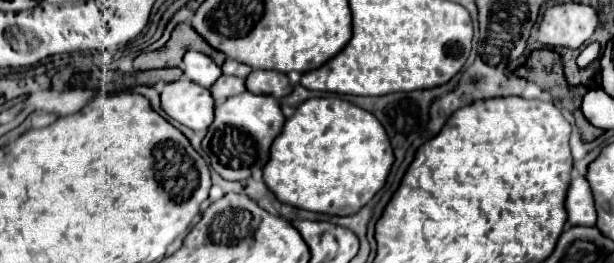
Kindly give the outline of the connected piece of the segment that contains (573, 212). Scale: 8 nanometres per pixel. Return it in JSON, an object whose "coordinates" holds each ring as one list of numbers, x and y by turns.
{"coordinates":[[574,178,568,196,566,196,566,210,568,210,568,224,576,226,594,226,596,224,596,208,592,190,586,178]]}

